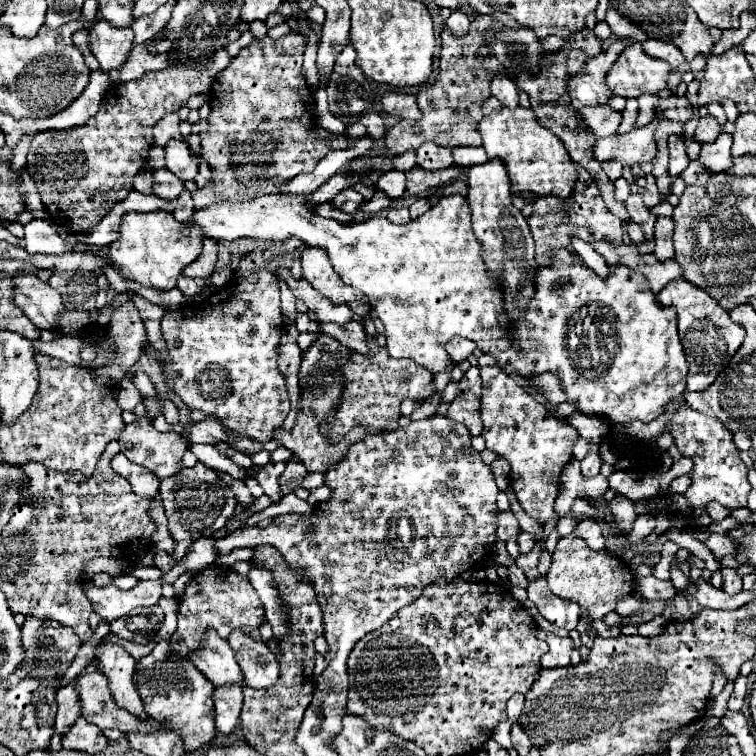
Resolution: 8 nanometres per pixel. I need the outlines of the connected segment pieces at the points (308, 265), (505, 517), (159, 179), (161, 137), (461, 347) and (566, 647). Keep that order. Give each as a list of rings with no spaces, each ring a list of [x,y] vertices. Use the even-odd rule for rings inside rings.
[[[306,247],[302,253],[302,277],[310,281],[314,289],[318,289],[324,297],[330,297],[334,303],[342,303],[342,289],[350,289],[330,263],[330,257],[322,253],[322,249]]]
[[[510,509],[500,512],[496,524],[497,538],[502,541],[508,541],[510,537],[514,537],[518,533],[520,533],[520,525],[514,513]]]
[[[162,169],[162,173],[156,175],[152,189],[154,189],[154,195],[158,195],[158,197],[162,197],[162,199],[176,199],[176,197],[184,191],[184,183],[182,183],[182,179],[178,179],[178,177],[174,177],[174,179],[170,179],[170,181],[166,183],[166,181],[164,181],[164,169]]]
[[[168,113],[162,121],[158,121],[154,125],[154,143],[164,147],[168,139],[174,139],[174,137],[180,137],[180,129],[178,129],[178,115],[176,113]]]
[[[454,337],[454,339],[446,345],[446,351],[448,351],[448,355],[452,357],[454,363],[460,363],[460,361],[468,359],[468,355],[472,355],[474,349],[476,349],[474,341],[464,339],[464,337]]]
[[[548,633],[546,643],[550,645],[550,651],[540,659],[540,667],[554,669],[570,665],[570,651],[572,651],[572,639],[559,637]]]

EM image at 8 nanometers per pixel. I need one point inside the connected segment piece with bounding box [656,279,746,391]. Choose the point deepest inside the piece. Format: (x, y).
(710, 338)

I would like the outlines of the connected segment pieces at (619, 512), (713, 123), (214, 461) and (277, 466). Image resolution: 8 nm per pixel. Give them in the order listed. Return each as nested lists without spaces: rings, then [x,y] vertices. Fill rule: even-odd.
[[[616,495],[610,503],[610,509],[612,509],[612,515],[614,515],[614,521],[616,521],[616,527],[622,529],[622,531],[630,531],[634,521],[636,521],[636,501],[624,497],[624,495]]]
[[[706,115],[706,117],[700,117],[698,127],[694,131],[694,137],[698,143],[710,143],[718,137],[720,131],[722,131],[722,125],[712,115]]]
[[[198,443],[198,445],[188,445],[188,449],[198,457],[198,461],[202,461],[204,465],[210,465],[210,467],[218,467],[222,471],[228,471],[232,477],[244,477],[244,469],[240,469],[236,463],[232,463],[230,459],[226,459],[224,455],[220,455],[212,445],[204,445],[204,443]]]
[[[280,461],[280,463],[266,463],[266,465],[262,465],[262,467],[252,467],[254,471],[256,471],[256,479],[258,479],[258,483],[262,485],[262,489],[264,489],[264,493],[274,501],[274,503],[278,503],[280,499],[282,499],[282,491],[280,491],[280,487],[278,487],[278,475],[284,471],[284,465],[286,465],[286,461]]]

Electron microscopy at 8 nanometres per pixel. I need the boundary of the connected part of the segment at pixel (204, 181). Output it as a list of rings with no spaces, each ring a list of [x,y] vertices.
[[[202,161],[199,166],[198,175],[194,179],[196,185],[198,185],[198,189],[204,189],[204,187],[207,187],[210,184],[211,177],[212,170],[208,167],[208,163]]]

